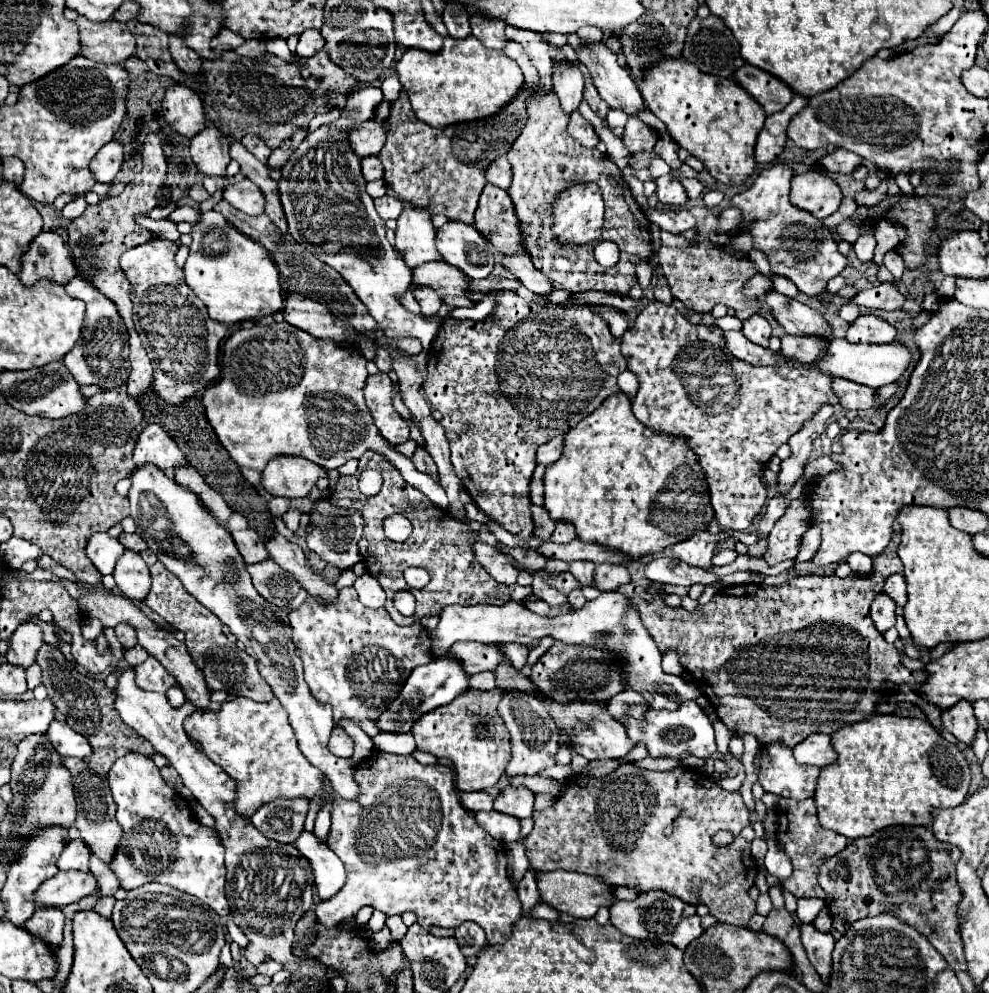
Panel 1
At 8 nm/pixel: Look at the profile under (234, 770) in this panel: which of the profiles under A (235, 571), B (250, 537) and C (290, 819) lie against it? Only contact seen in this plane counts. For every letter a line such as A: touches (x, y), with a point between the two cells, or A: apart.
A: touches (296, 737)
B: apart
C: touches (277, 798)

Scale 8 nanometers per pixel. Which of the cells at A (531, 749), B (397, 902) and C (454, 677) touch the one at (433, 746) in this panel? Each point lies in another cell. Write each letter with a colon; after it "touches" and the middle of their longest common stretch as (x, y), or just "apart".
A: touches (506, 730)
B: touches (453, 781)
C: touches (438, 706)

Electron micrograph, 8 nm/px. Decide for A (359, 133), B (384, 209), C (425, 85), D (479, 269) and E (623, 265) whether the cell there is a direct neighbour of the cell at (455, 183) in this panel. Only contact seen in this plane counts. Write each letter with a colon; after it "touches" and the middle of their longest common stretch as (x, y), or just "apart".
A: touches (384, 141)
B: touches (398, 198)
C: touches (470, 119)
D: touches (461, 222)
E: touches (522, 127)

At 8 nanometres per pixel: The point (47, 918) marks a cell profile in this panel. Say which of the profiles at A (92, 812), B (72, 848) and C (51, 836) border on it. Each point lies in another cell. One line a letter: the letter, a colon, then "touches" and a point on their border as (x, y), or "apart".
A: apart
B: apart
C: touches (29, 916)

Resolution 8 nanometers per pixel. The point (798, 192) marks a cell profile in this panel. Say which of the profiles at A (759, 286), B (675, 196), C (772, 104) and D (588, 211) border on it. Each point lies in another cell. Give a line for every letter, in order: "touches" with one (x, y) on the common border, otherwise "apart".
A: apart
B: apart
C: apart
D: apart

